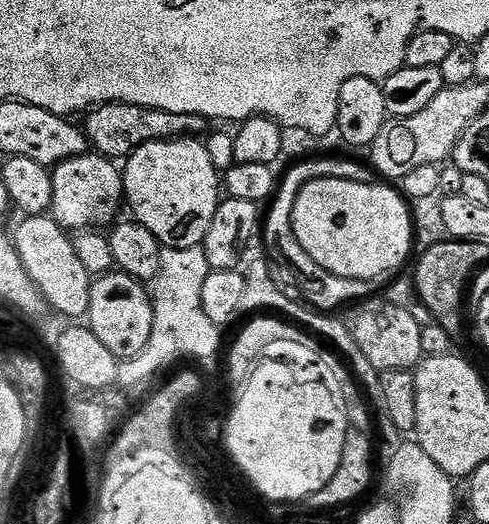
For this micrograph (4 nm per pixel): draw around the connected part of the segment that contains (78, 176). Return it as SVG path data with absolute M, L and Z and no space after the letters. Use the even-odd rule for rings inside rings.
M88 152L59 163L54 167L51 179L53 200L49 214L68 231L82 232L88 228L110 227L119 218L119 205L122 207L125 202L123 175L112 159L104 158L98 152Z

